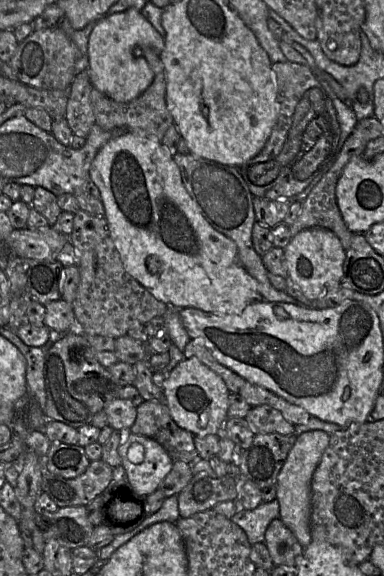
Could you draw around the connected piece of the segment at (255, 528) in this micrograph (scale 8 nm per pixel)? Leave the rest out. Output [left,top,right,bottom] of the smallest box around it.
[230,502,279,545]

